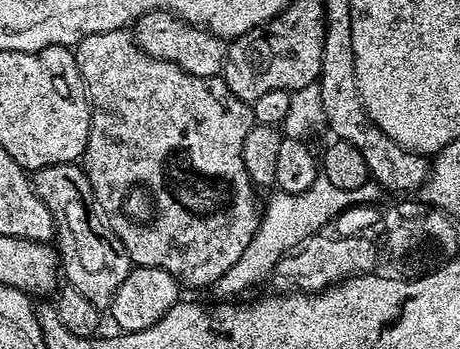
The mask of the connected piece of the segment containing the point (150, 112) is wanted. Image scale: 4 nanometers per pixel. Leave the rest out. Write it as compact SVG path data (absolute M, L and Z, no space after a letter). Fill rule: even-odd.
M127 29L85 37L80 43L75 44L73 50L77 69L87 93L87 104L91 106L89 141L81 160L81 166L83 172L89 177L89 185L95 194L95 204L99 206L100 212L111 226L113 234L121 241L121 245L125 245L134 266L165 269L165 273L172 275L184 288L210 288L221 277L221 273L225 273L225 269L229 269L229 265L234 265L237 257L241 257L241 253L245 253L245 245L249 245L249 241L253 241L253 233L257 233L259 228L261 207L260 204L255 204L256 188L252 184L249 173L245 169L245 161L241 157L241 145L245 145L245 137L249 133L249 129L256 124L256 119L252 115L252 104L237 98L227 88L222 77L210 79L197 77L185 73L175 63L149 57L149 53L145 53L135 44L134 34ZM135 188L143 188L151 198L153 214L146 222L135 222L123 211L123 199Z

